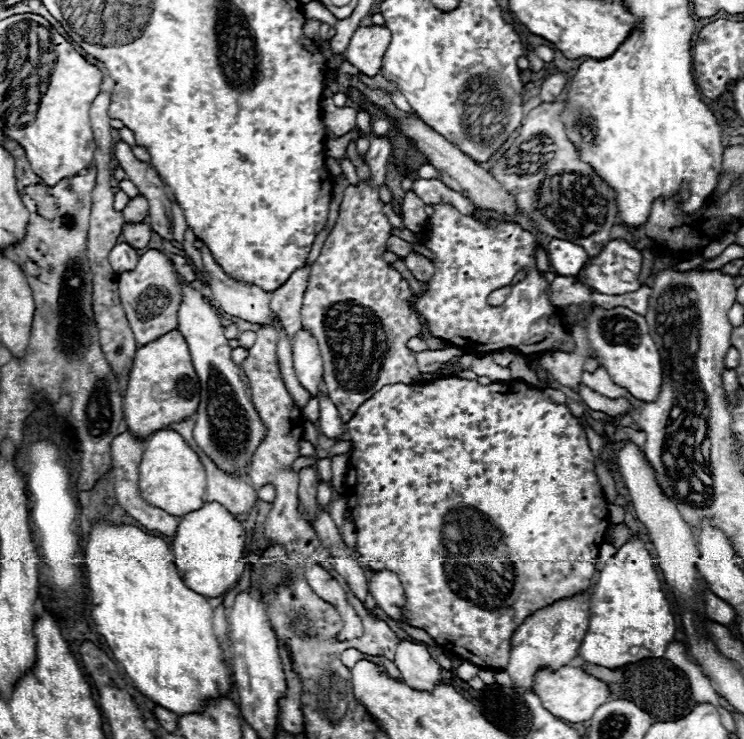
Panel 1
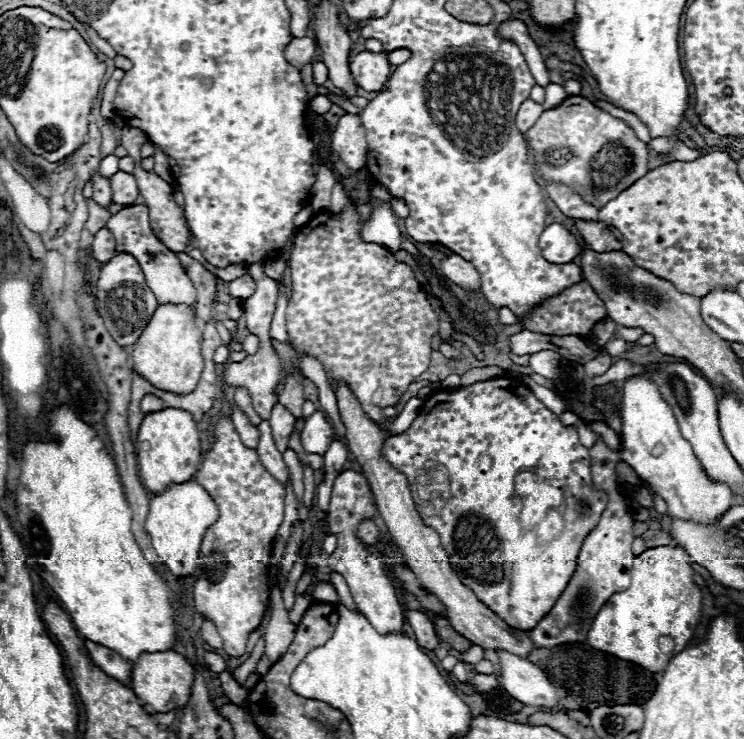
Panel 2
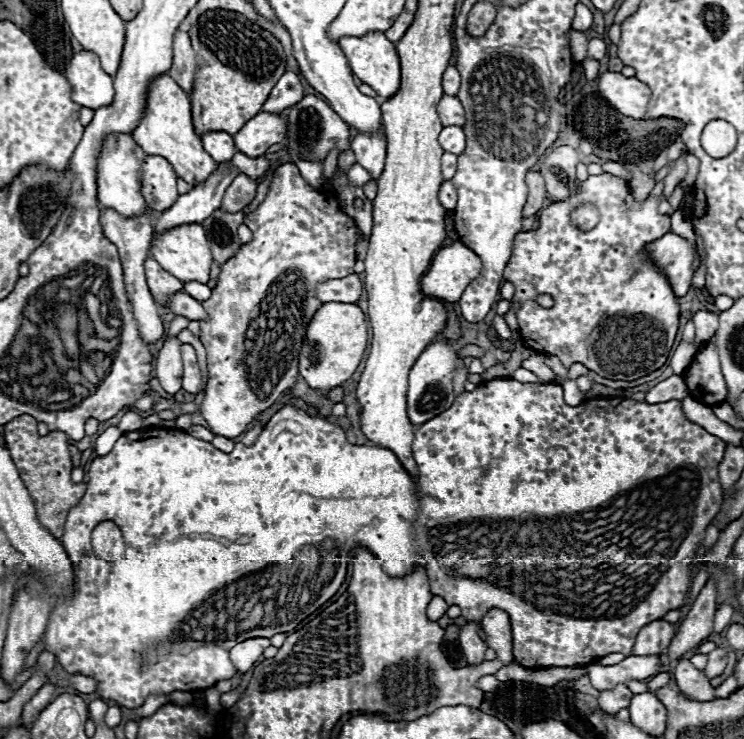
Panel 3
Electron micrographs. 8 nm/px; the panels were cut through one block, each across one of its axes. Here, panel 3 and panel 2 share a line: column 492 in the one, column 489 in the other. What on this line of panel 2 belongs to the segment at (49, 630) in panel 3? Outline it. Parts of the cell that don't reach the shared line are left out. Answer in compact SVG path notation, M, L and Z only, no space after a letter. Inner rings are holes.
M496 378L496 380L486 380L486 382L476 382L476 384L470 384L470 386L460 386L460 388L436 392L428 402L424 402L424 406L420 408L416 420L410 424L410 428L406 432L386 438L384 448L382 448L382 456L398 472L402 472L408 478L412 498L420 518L424 520L426 526L430 526L430 528L434 528L438 532L442 548L444 548L444 552L446 552L446 556L450 560L452 570L458 574L460 582L464 586L468 586L476 594L476 598L482 604L486 604L494 614L498 614L502 620L506 620L508 626L518 628L518 630L534 628L552 610L552 606L556 604L556 600L560 598L564 588L568 586L570 576L578 568L578 554L580 554L584 538L596 528L596 524L600 522L600 516L602 516L602 512L606 510L606 504L608 504L608 496L604 492L592 488L590 452L588 452L588 448L584 448L580 444L576 428L574 426L564 426L560 422L560 418L554 412L550 412L534 396L534 392L526 384L518 384L518 382L510 380L510 378ZM580 498L590 504L590 512L584 518L578 516L578 508L574 506Z

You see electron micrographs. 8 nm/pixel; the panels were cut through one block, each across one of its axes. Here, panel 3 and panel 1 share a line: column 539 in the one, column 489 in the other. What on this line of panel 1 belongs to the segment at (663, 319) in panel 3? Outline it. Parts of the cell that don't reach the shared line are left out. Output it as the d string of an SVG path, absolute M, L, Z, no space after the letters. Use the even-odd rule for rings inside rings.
M436 204L434 214L428 218L424 242L436 254L436 272L426 292L416 298L414 308L426 320L432 336L450 340L464 350L474 348L476 352L530 346L526 354L542 354L556 350L562 338L568 338L566 352L574 350L558 308L544 294L548 282L536 270L534 234L522 230L516 222L490 220L490 224L482 224L470 216L462 216L450 204ZM518 272L526 272L522 282L514 282ZM504 286L510 286L506 304L490 306L490 292Z

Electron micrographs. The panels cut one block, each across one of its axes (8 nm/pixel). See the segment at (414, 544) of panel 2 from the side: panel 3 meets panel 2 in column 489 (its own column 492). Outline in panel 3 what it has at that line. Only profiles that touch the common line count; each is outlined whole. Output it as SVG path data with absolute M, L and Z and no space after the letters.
M492 608L482 618L482 630L486 632L486 644L498 654L504 664L514 660L512 656L512 634L510 634L510 618L500 608Z

